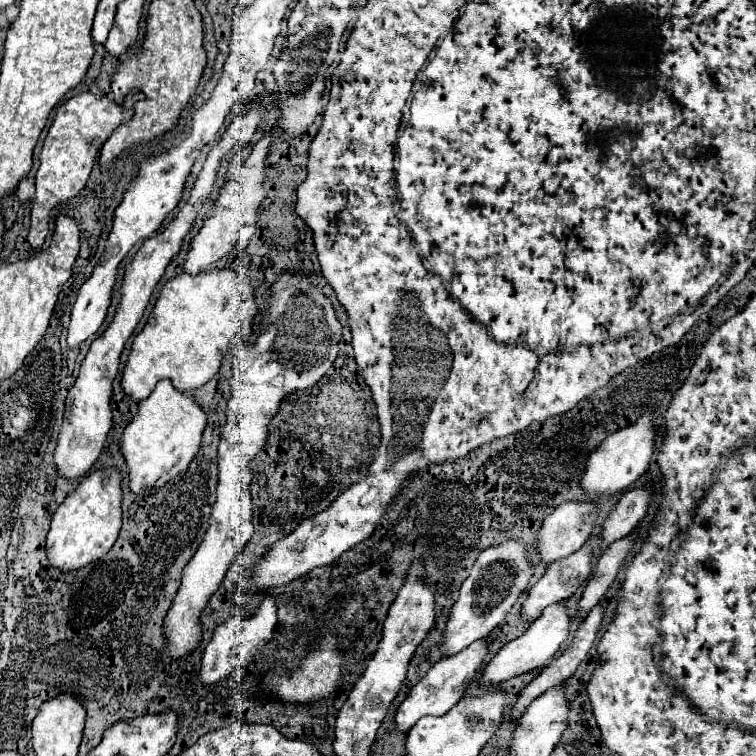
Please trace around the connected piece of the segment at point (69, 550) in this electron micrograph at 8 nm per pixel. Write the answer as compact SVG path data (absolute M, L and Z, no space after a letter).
M96 470L84 478L80 486L58 506L46 534L46 556L54 570L72 572L108 554L122 526L120 482L122 480L116 470Z

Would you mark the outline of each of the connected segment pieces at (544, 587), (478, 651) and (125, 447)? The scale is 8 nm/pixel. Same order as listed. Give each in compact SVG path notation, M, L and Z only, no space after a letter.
M584 546L578 552L560 558L552 566L548 566L544 576L530 588L528 598L522 602L522 620L534 622L546 606L570 598L590 576L590 556L590 548Z
M480 640L480 642L474 642L472 646L468 646L466 650L458 652L456 656L452 658L442 658L440 662L436 662L428 674L410 690L408 698L400 704L398 712L396 712L396 718L394 718L394 724L396 724L396 730L406 734L412 730L412 726L422 718L422 716L442 716L446 714L462 696L464 696L464 690L466 686L474 680L474 676L480 672L482 668L482 660L486 656L486 642Z
M160 380L154 392L138 404L138 412L124 428L120 454L128 466L128 486L136 496L150 496L170 478L182 474L196 456L206 426L206 414L190 394L180 394L168 380Z

